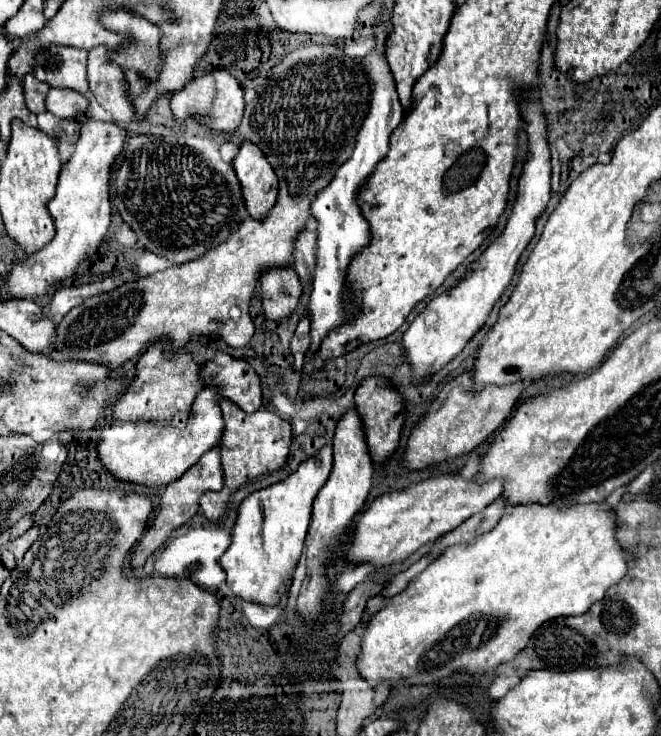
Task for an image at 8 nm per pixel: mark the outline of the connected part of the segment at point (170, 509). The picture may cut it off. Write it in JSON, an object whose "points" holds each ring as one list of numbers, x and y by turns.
{"points":[[215,446,215,450,209,450,207,454,201,456,201,460,191,466,179,480,167,484,167,488,163,490,163,496,161,496,161,502,159,502,159,512,155,514,155,520,151,522,147,534,143,536,143,540,139,542,139,546,135,548,133,552,133,558,131,558,131,564,133,566,143,566,145,560,169,538,169,534,183,526,187,520,191,520,197,510,199,510,199,498,209,492,209,490,219,490,223,488,223,466,221,466,221,452,219,452,219,446]]}

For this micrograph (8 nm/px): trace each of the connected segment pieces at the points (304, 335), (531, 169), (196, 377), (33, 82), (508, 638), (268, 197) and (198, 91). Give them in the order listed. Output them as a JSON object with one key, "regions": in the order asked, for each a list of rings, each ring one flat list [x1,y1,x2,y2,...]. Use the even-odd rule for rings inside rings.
{"regions":[[[301,320,291,340,291,354,295,356,295,368,303,366,303,354,307,352,307,348,309,348,309,322]],[[531,92,525,98,527,104,521,106,521,114,527,122,527,134,529,134,529,158,523,166,523,174,519,180,519,192,513,206,513,212,507,220,507,226,503,234,475,260,471,262,467,274,447,292,433,298,425,310,411,322,407,332,403,334,401,348,407,356,407,364,411,368,413,382,419,386,427,382,435,372,439,372,443,366,447,366,465,346,467,342,479,332,479,328,489,318,491,308,501,298,505,288,509,286,515,266,531,242,535,234,535,220,543,210,547,208,549,196,551,196,551,164,549,164,549,148,545,142,545,118,543,108,537,102,537,96]],[[159,340,147,348,147,352,137,362,137,376,133,384,127,388,127,394,123,394,115,408,113,418,123,420,159,420,169,422,177,428,185,428,191,404,199,390,203,388,203,364,195,362,193,358,173,358,167,346,167,340]],[[31,72,23,78,23,90,25,90,25,102,27,102,27,108,35,114,41,114,41,112,47,112,45,108,45,96,47,92,51,90,49,84,37,80]],[[555,504,511,506,493,530,475,536,467,544,447,548,371,618,357,660,361,676,371,686,381,680,401,678,409,684,429,684,455,670,483,674,513,660,543,622,587,612,595,602,603,600,611,586,623,580,629,564,617,532,619,518,607,504,575,504,567,508,555,508]],[[245,140,233,160,233,168,243,186,249,214,255,220,263,220,277,202,277,176,271,164,255,144]],[[215,70,195,76,185,88,177,90,171,98,171,110,179,120,185,120,185,116,197,116,205,126,223,132,237,130,243,116,243,108,245,108,243,88,239,80,227,70]]]}

